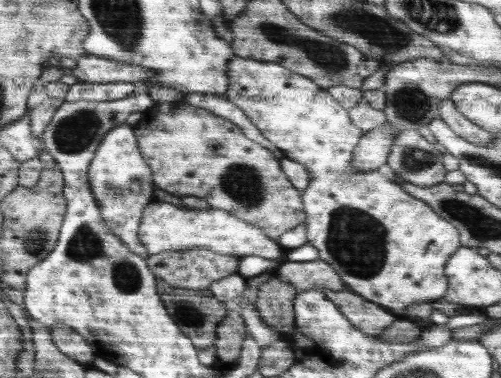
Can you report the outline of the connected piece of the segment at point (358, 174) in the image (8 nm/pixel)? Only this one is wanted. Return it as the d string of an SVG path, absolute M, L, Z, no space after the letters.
M234 56L227 62L226 72L229 78L226 98L238 105L285 157L303 164L310 175L307 189L302 190L302 200L306 213L307 244L318 249L317 257L333 267L348 290L396 316L419 301L437 305L449 289L444 268L453 253L462 246L458 229L439 217L430 205L385 178L379 170L356 171L352 167L353 152L363 133L352 123L348 109L326 89L273 61Z

